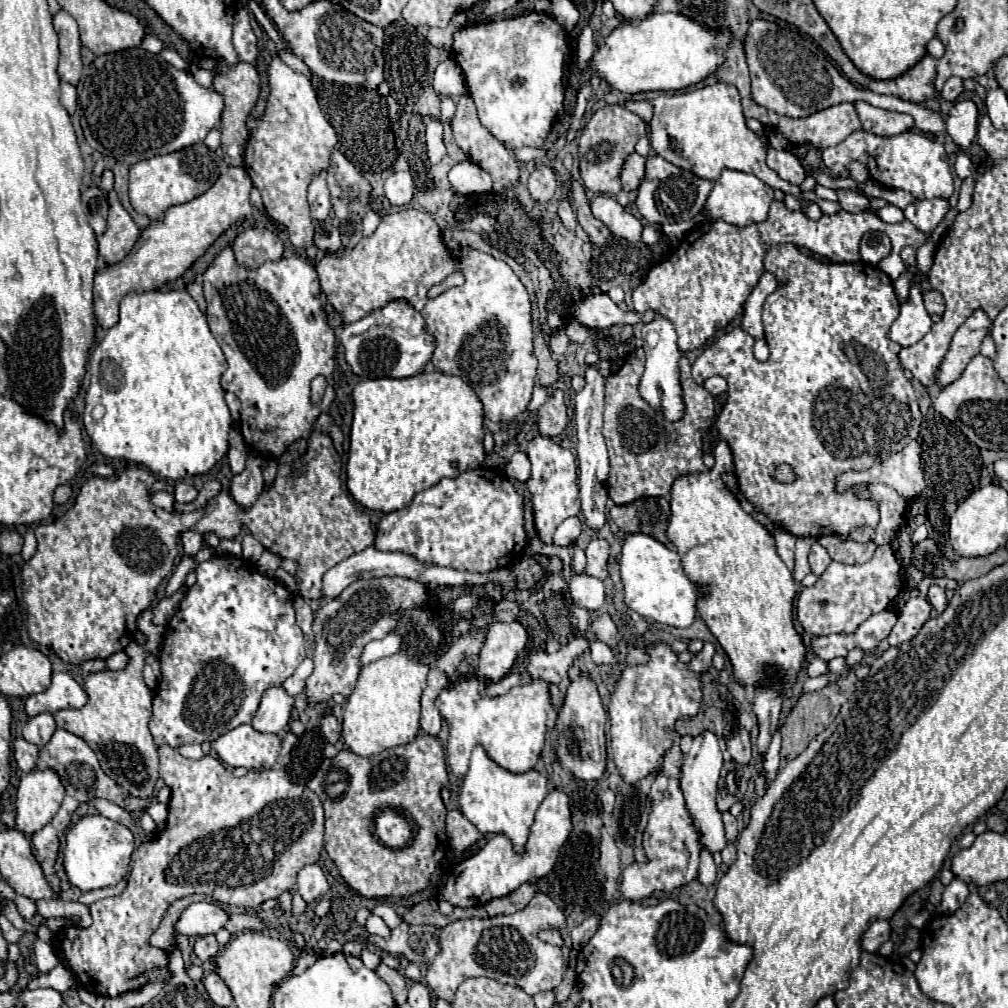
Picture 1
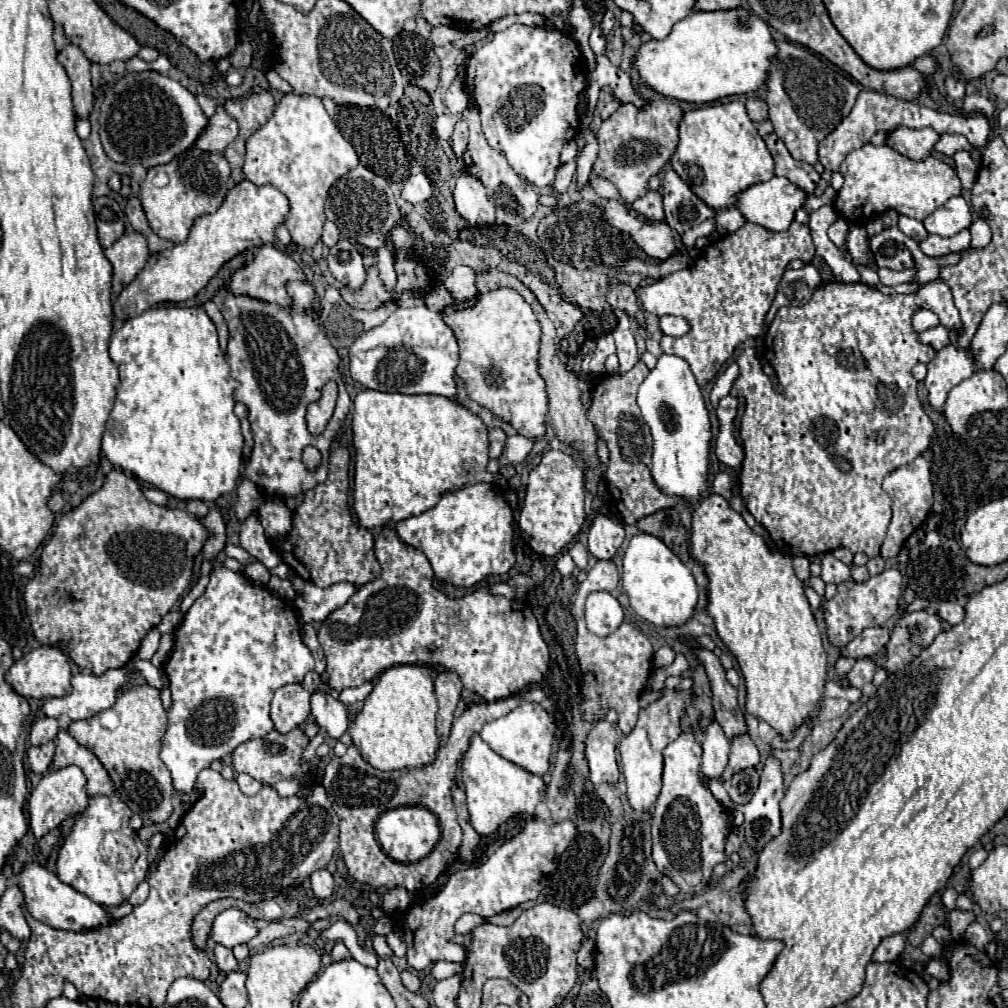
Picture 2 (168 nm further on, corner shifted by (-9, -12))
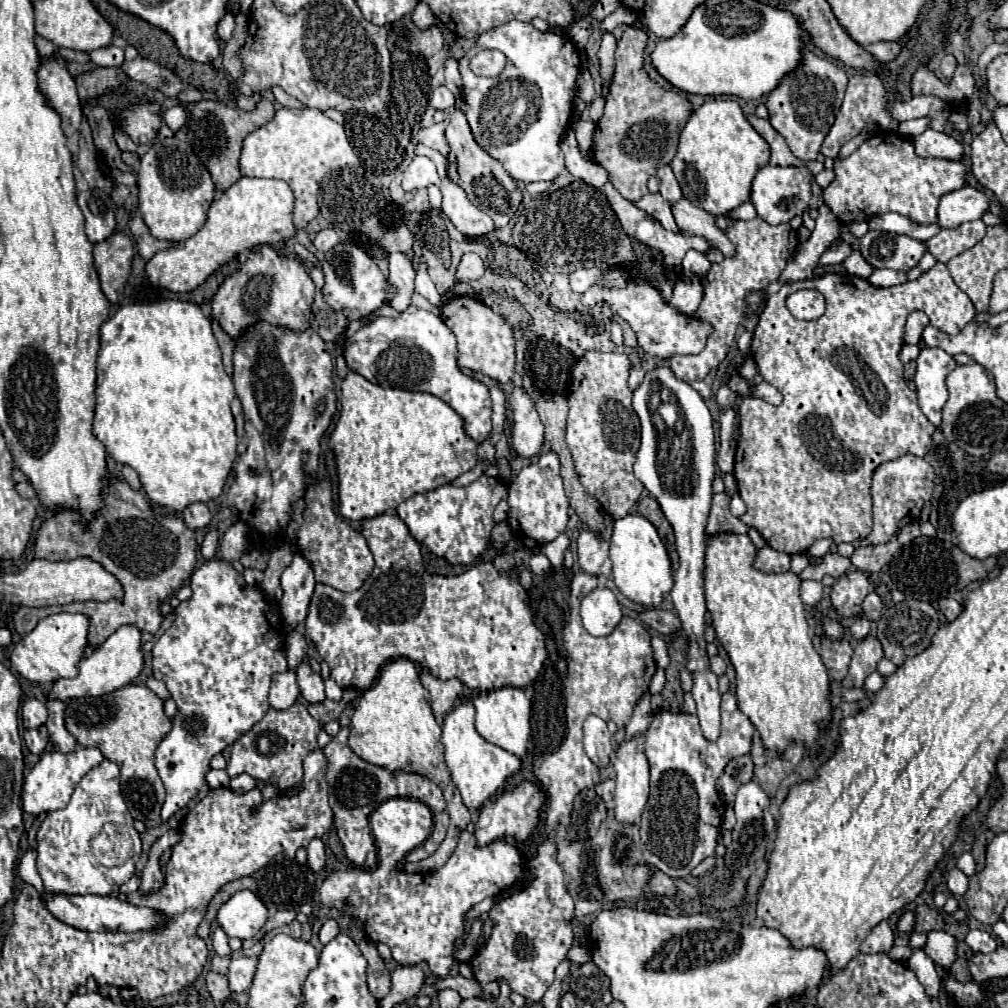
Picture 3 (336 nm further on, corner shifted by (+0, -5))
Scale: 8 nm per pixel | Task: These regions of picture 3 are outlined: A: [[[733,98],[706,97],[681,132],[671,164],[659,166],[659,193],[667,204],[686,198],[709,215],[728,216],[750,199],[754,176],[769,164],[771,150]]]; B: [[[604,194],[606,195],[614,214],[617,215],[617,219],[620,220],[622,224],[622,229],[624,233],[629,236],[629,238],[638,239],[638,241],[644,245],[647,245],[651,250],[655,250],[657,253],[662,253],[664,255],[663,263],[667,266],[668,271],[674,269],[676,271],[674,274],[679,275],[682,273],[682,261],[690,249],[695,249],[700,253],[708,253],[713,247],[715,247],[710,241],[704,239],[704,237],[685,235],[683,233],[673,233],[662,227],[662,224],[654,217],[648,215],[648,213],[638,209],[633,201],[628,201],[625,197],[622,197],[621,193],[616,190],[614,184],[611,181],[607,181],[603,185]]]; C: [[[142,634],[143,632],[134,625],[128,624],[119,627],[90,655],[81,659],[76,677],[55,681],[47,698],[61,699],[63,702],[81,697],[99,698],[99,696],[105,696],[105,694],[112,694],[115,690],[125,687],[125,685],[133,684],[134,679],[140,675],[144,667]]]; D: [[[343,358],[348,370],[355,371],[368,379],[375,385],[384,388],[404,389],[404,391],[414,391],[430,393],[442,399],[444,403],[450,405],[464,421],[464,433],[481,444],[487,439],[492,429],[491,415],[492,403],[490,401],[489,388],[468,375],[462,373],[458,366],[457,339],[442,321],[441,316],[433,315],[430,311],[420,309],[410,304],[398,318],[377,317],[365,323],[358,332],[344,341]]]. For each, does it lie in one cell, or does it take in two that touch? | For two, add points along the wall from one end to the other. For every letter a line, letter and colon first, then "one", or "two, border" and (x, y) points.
A: two, border (671, 164), (671, 170), (683, 197)
B: one
C: one
D: one

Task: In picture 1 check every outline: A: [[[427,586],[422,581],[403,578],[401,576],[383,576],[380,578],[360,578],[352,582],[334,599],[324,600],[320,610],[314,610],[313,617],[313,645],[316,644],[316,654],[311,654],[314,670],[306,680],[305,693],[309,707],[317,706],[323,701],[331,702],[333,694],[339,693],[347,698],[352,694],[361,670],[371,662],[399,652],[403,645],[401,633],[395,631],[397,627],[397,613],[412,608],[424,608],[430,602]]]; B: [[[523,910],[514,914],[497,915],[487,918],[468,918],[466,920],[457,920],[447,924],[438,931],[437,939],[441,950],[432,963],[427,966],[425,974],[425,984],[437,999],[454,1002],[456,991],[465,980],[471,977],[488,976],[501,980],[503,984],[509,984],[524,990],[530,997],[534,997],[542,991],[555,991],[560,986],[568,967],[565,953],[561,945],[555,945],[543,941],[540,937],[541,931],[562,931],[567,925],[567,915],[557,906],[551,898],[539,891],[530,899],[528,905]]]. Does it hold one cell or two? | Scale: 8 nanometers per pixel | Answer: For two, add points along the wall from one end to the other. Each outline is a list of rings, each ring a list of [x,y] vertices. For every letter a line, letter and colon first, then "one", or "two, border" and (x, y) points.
A: two, border (394, 631), (372, 639), (361, 650), (358, 659), (361, 666)
B: one

